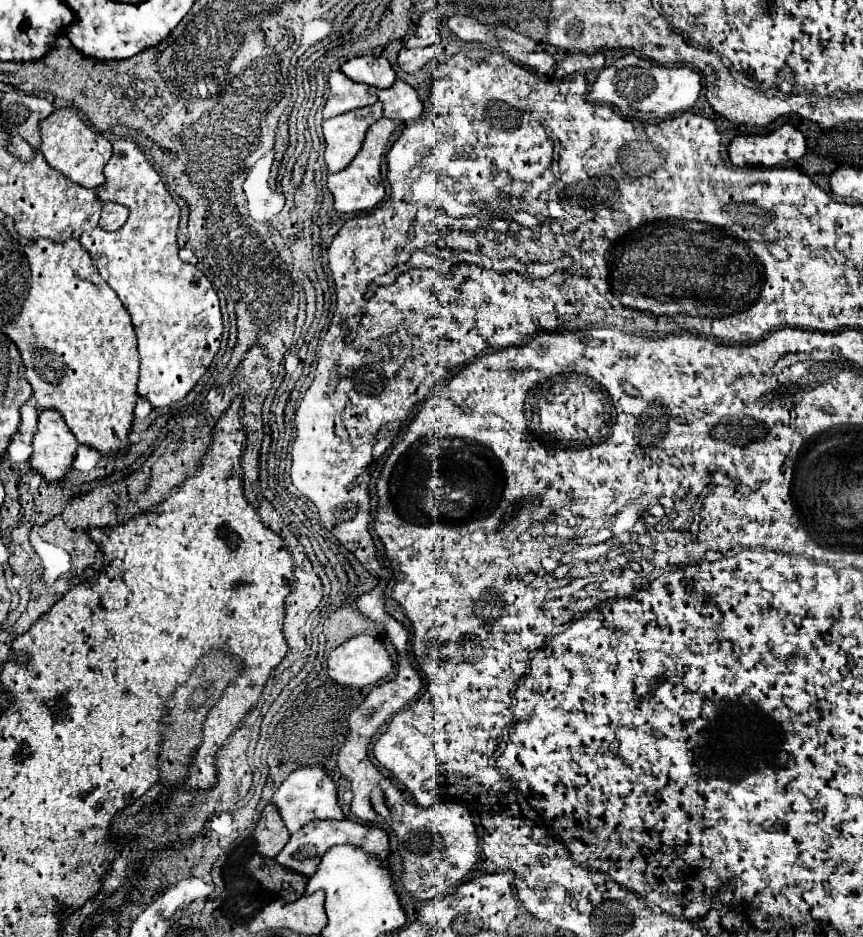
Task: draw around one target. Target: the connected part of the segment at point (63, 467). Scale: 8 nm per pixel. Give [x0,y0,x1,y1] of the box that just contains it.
[30,410,78,482]

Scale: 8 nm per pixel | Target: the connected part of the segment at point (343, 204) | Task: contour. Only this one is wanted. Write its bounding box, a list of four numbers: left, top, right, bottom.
[328,118,398,214]

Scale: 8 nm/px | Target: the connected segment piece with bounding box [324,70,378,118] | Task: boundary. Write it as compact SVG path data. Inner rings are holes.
M340 70L328 76L328 84L330 84L330 96L324 108L324 118L332 118L356 108L364 108L378 100L368 92L366 84L352 82Z

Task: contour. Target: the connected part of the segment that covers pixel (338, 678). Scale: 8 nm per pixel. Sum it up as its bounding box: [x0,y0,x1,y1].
[328,636,392,688]

